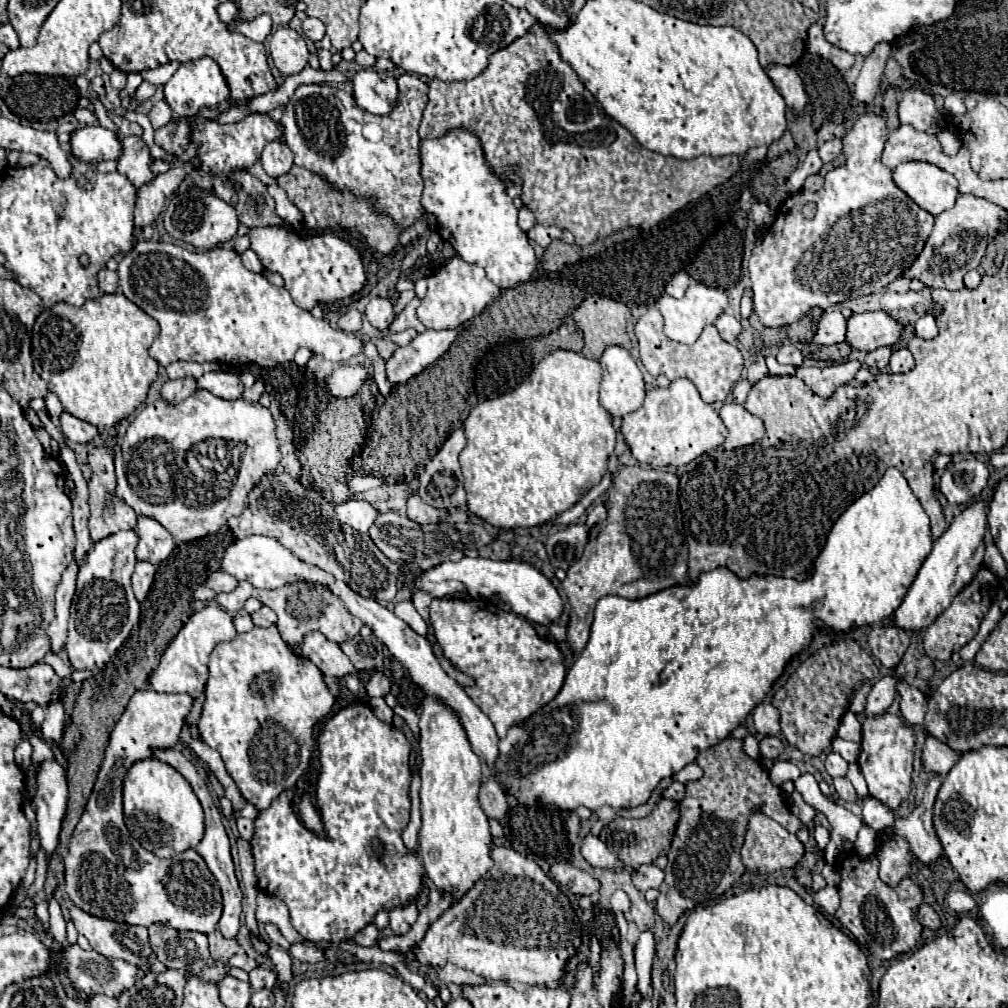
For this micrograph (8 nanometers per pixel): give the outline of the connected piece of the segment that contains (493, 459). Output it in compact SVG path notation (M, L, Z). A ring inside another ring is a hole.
M556 350L556 352L548 354L544 360L540 360L540 364L532 370L532 374L516 390L502 394L498 398L492 398L492 400L484 400L476 408L472 408L472 412L468 414L468 418L464 422L464 434L466 434L468 444L460 452L460 466L462 466L462 474L464 474L468 510L472 514L476 514L478 518L482 518L484 522L488 522L496 528L506 528L506 530L508 528L542 526L546 522L552 522L564 510L572 508L592 486L596 486L600 482L602 474L608 470L608 456L614 452L614 440L616 440L616 430L612 428L610 414L598 402L600 380L602 380L602 368L600 368L598 360L588 360L586 356L582 356L578 352L570 352L570 350Z

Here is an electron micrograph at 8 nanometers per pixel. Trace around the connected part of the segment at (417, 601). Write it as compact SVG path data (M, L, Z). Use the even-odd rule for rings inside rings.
M414 592L412 594L412 604L414 604L416 610L424 616L424 620L429 622L429 606L432 602L432 598L430 598L430 594L426 594L426 592Z

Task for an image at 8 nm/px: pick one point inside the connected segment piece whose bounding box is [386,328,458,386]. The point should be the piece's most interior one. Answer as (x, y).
(427, 347)

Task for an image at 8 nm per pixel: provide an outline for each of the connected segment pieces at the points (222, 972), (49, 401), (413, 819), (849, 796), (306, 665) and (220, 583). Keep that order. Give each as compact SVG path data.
M216 962L202 970L202 980L210 982L210 984L218 984L224 976L228 976L228 974L226 974L226 964L222 964L222 962Z
M48 394L48 396L46 396L46 408L48 408L48 412L50 412L52 422L58 426L58 418L60 418L60 414L62 414L62 406L60 406L60 402L58 402L58 398L56 398L54 394Z
M414 770L412 776L412 786L410 786L410 800L412 800L412 808L410 808L410 822L402 832L402 840L408 846L410 852L416 852L418 846L418 830L420 830L420 776Z
M836 778L834 780L834 790L836 790L836 796L842 798L844 802L858 802L860 800L854 786L846 778Z
M254 626L250 632L238 634L232 642L218 644L210 654L208 668L210 676L206 684L206 700L198 722L200 738L222 756L226 770L234 778L244 800L262 810L270 806L282 790L288 790L306 778L314 750L312 728L330 714L334 696L328 692L318 666L314 666L308 658L294 654L280 638L276 626Z
M214 572L206 580L206 586L212 590L218 590L218 592L230 592L236 588L236 584L238 584L238 580L226 572Z

